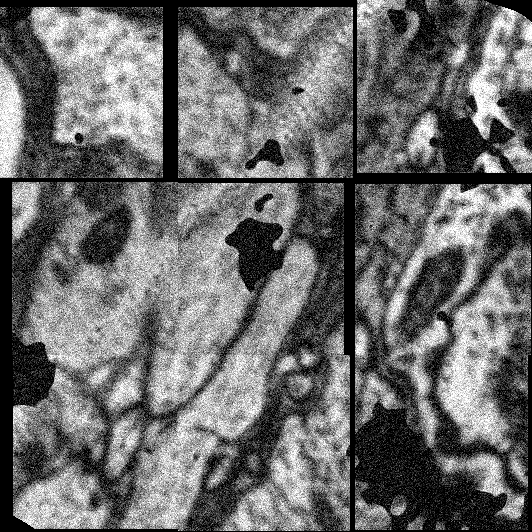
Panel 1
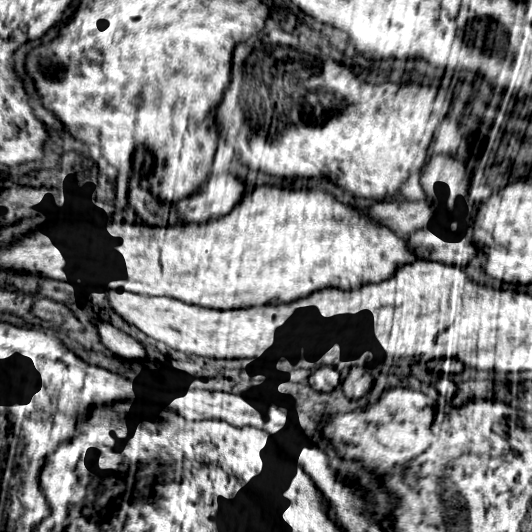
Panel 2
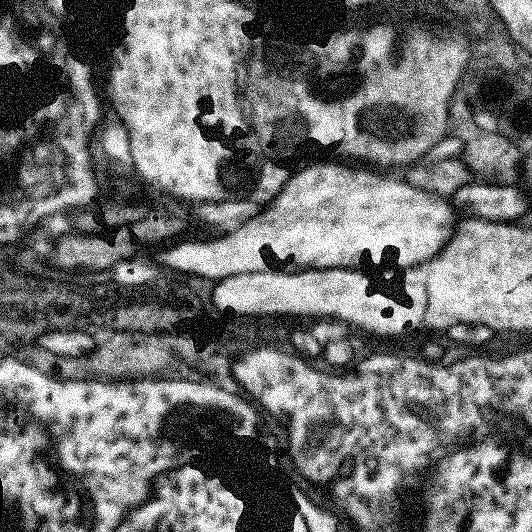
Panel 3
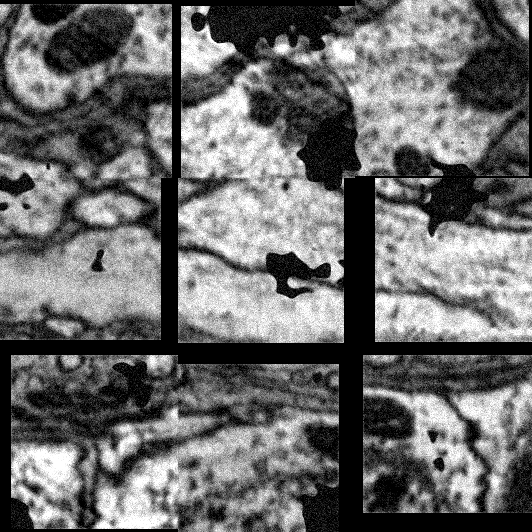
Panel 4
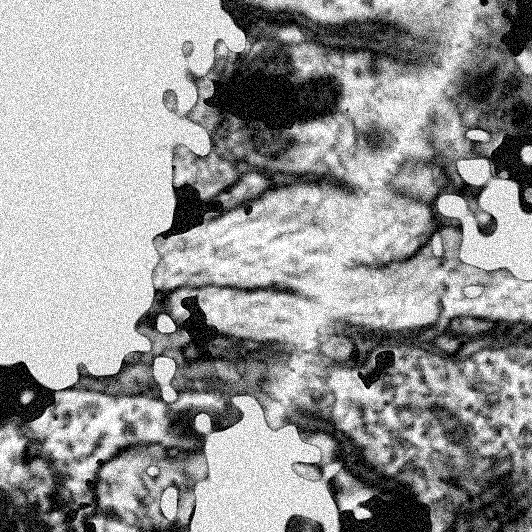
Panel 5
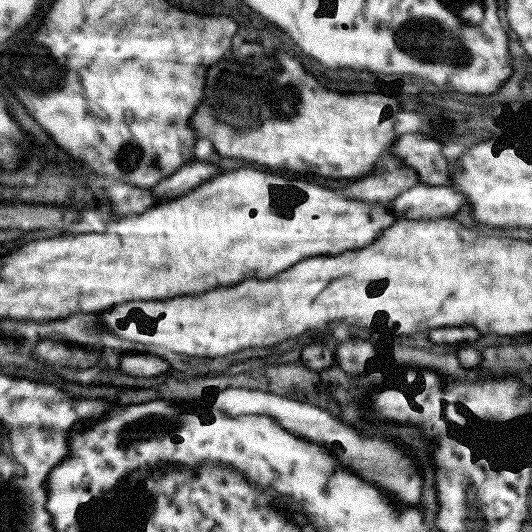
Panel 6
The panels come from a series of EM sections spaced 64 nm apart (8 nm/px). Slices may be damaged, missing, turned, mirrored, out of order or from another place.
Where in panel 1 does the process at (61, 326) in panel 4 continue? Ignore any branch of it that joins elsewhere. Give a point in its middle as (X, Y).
(224, 466)

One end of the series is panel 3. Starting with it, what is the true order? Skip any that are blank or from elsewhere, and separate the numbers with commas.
3, 1, 5, 2, 6, 4

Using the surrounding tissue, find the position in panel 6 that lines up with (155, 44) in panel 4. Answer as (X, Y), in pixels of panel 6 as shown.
(369, 53)

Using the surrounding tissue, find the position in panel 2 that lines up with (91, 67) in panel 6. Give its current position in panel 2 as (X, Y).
(105, 56)

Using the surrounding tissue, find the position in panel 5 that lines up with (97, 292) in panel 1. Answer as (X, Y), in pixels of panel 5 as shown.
(376, 110)

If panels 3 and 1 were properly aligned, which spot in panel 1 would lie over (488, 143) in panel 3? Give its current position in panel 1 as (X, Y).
(64, 436)

